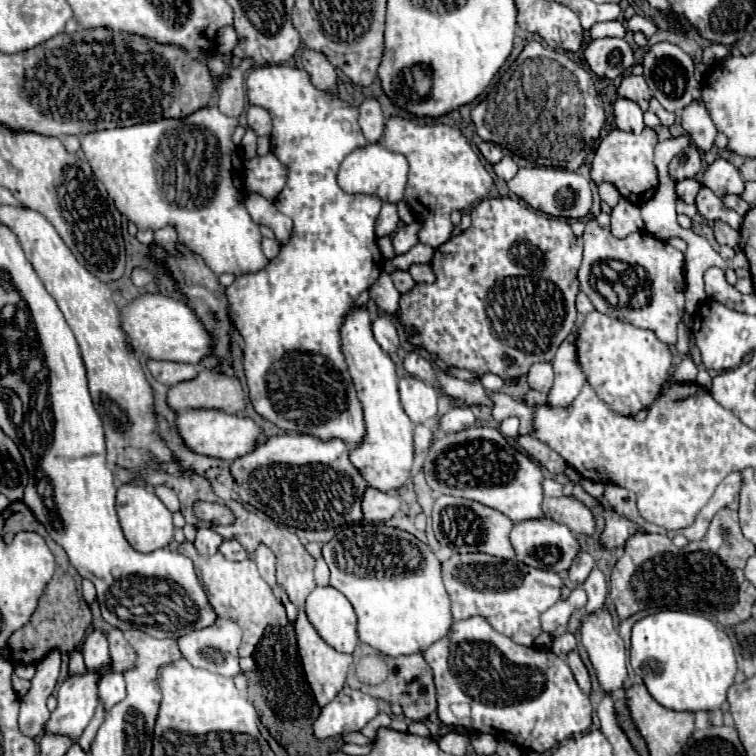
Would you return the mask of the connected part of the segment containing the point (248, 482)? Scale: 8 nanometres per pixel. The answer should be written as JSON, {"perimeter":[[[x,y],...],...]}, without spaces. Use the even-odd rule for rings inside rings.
{"perimeter":[[[282,433],[272,435],[266,441],[260,441],[250,453],[238,457],[230,465],[230,473],[236,481],[236,491],[240,499],[258,511],[266,513],[280,525],[296,527],[296,529],[328,529],[340,525],[352,525],[362,519],[360,501],[366,491],[366,481],[358,473],[358,469],[348,459],[348,447],[340,439],[320,441],[312,435],[298,433]]]}

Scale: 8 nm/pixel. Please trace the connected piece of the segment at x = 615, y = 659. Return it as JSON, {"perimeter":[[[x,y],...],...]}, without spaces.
{"perimeter":[[[608,609],[588,613],[582,619],[582,645],[588,651],[598,681],[606,693],[624,687],[626,673],[626,651],[624,643],[614,627]]]}

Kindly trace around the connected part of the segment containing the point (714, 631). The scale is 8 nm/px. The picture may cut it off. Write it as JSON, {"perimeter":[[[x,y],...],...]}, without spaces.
{"perimeter":[[[660,611],[648,615],[634,623],[632,627],[632,647],[630,647],[630,665],[634,673],[644,681],[650,695],[666,709],[674,711],[714,711],[726,701],[726,691],[734,683],[736,675],[736,657],[730,637],[718,629],[712,621],[700,615],[684,611]]]}

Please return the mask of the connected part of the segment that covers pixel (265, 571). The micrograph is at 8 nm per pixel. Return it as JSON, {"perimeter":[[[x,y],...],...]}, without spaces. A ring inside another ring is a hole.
{"perimeter":[[[260,543],[260,545],[256,547],[256,551],[252,553],[252,559],[254,559],[254,563],[258,565],[260,575],[262,575],[270,585],[274,585],[274,583],[276,583],[276,575],[274,575],[276,557],[274,557],[274,553],[272,553],[266,545]]]}

